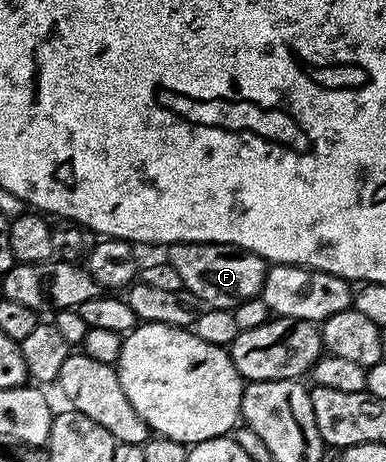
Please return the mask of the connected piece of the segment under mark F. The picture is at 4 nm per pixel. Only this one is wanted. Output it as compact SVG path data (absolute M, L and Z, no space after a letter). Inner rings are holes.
M172 243L165 251L165 262L180 273L183 288L196 293L207 308L233 309L244 301L261 296L268 263L256 253L234 247L231 243Z

